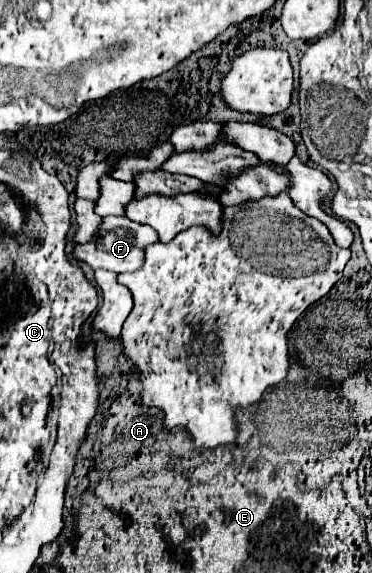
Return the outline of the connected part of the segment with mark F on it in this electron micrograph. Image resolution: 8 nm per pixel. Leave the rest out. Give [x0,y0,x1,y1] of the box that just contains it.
[73,217,159,273]

